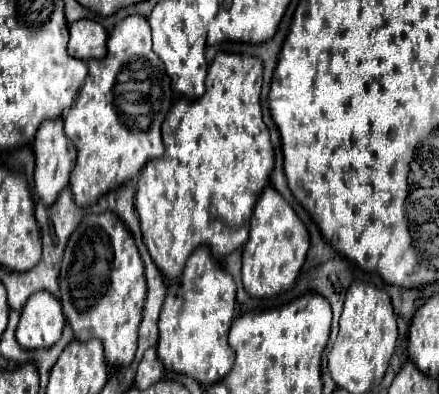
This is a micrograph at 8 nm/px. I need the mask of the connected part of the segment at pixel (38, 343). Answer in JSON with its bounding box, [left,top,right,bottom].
[16,292,64,350]

